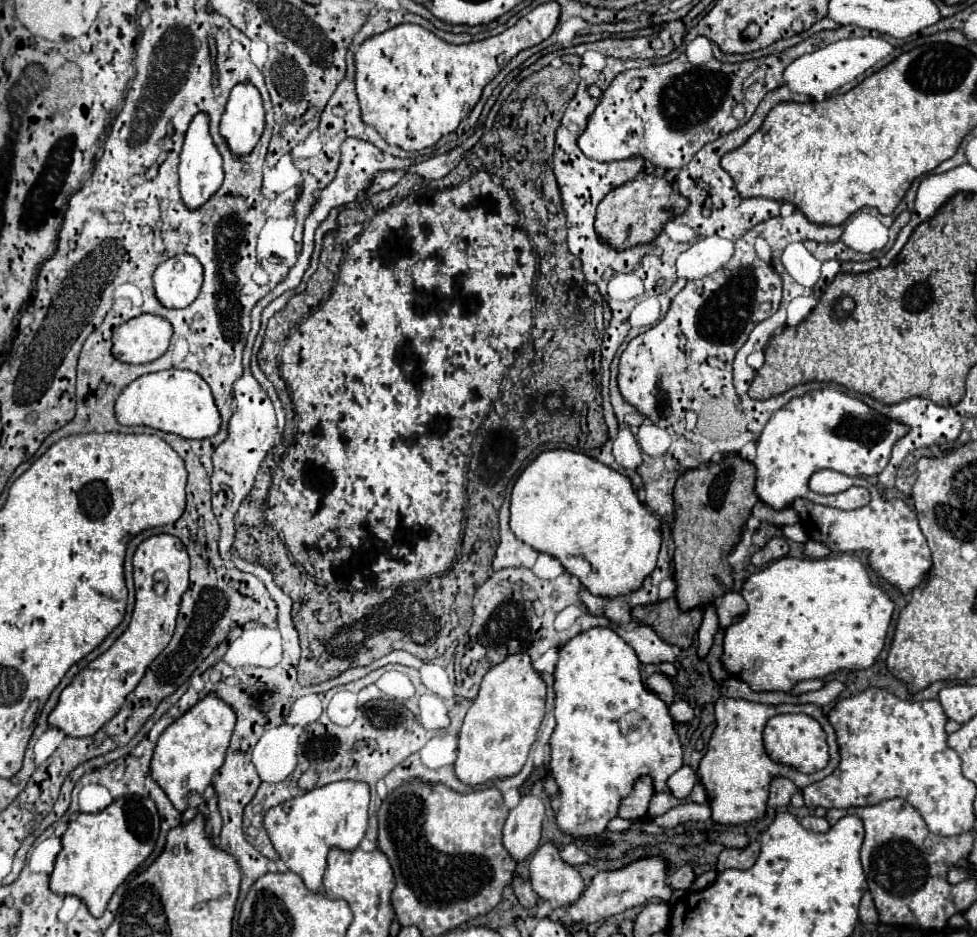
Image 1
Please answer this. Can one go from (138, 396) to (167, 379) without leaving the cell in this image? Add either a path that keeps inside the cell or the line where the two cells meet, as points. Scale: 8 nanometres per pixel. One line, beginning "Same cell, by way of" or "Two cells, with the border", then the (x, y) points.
Same cell, by way of (152, 387)

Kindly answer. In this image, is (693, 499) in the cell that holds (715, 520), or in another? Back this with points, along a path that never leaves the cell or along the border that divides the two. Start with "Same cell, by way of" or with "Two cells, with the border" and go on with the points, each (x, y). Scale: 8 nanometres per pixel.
Same cell, by way of (703, 512)

